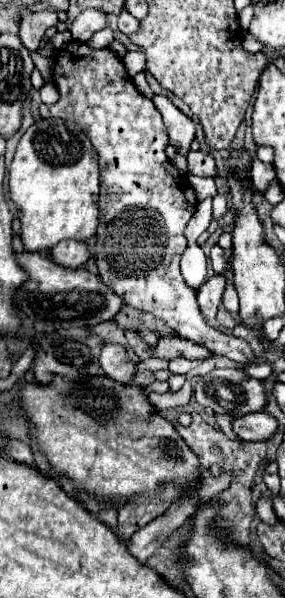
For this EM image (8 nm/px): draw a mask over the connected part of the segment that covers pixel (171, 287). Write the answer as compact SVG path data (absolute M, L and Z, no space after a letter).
M71 40L63 50L57 52L53 66L53 82L59 90L59 100L51 106L41 104L39 106L41 118L63 118L75 122L89 136L93 148L99 154L101 200L99 200L99 226L95 234L93 252L101 282L109 286L117 296L121 296L125 306L161 318L181 338L187 338L195 344L203 344L213 354L227 356L237 364L253 362L255 354L245 340L233 334L225 334L205 322L199 304L195 300L195 292L189 286L185 286L183 276L179 272L179 260L187 248L185 226L195 216L197 196L191 190L189 182L185 180L185 174L175 170L169 158L165 156L165 146L169 144L169 140L155 104L137 92L133 80L125 70L123 60L111 48L95 50L85 42L77 40Z

